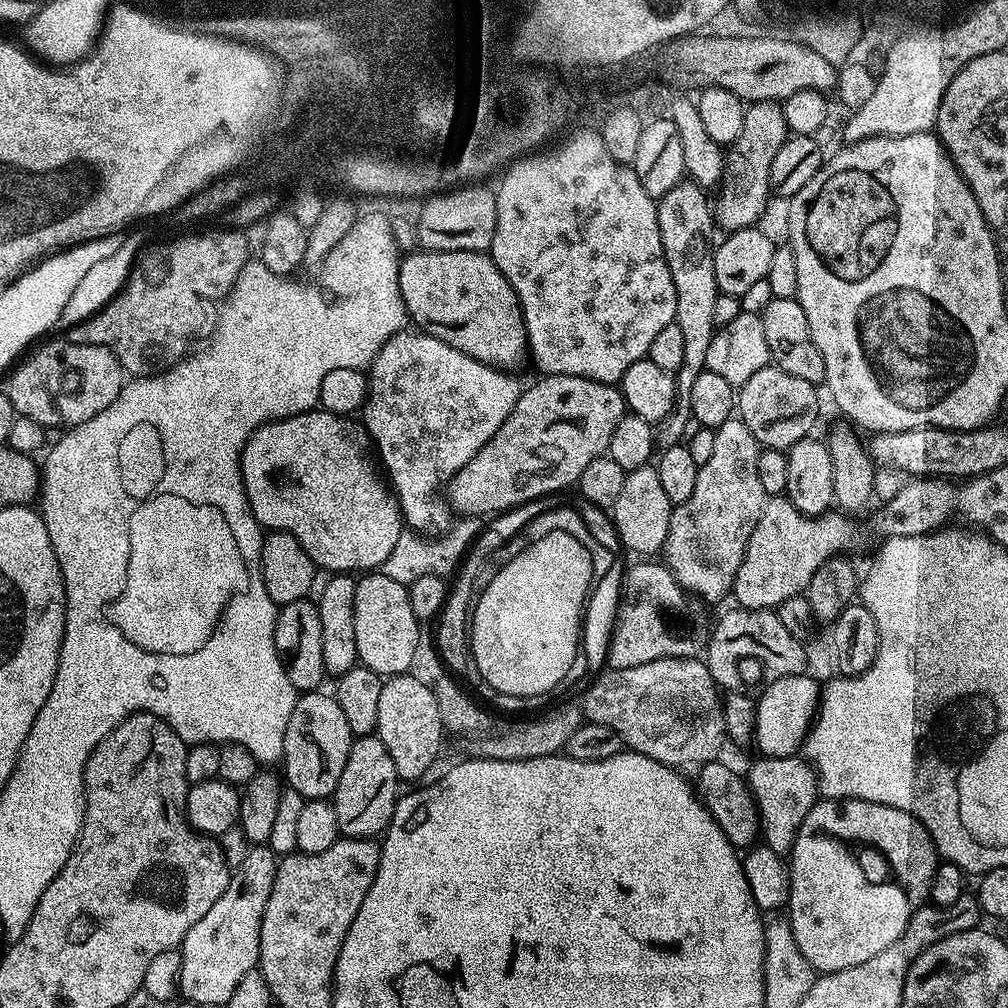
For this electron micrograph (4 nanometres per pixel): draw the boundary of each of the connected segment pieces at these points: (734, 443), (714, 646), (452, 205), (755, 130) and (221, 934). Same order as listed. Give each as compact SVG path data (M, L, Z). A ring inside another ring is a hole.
M733 418L722 422L720 428L715 429L716 437L714 438L714 450L710 453L710 462L700 465L698 470L698 482L694 482L694 494L690 494L690 498L686 498L686 502L675 505L672 509L672 517L670 518L670 530L666 534L666 542L662 549L663 563L667 564L672 575L680 584L680 587L687 590L689 593L697 592L699 599L704 602L708 600L720 600L725 595L726 597L731 593L732 583L738 574L738 566L742 566L744 561L744 551L748 545L750 534L754 530L754 526L758 522L758 518L764 509L764 501L766 499L764 491L762 490L762 482L758 482L758 458L762 451L759 444L757 444L754 434L750 434L750 430L738 418Z
M732 606L720 621L715 621L706 649L706 663L712 679L724 692L760 690L783 676L801 675L808 660L804 647L797 636L778 622L775 611Z
M456 186L443 194L436 194L425 203L422 210L419 243L430 251L476 251L487 253L492 247L496 229L496 194L490 187Z
M753 103L744 113L744 130L726 152L720 197L714 200L714 224L725 233L751 228L764 212L770 197L771 163L790 136L784 109L779 103Z
M252 846L240 860L240 865L231 869L226 890L222 890L222 898L190 926L184 943L179 949L181 954L181 972L178 992L185 1000L193 1000L198 1006L217 1004L223 1006L230 994L237 989L238 982L246 974L258 968L260 963L260 931L262 930L262 914L266 910L266 902L270 898L270 890L276 877L277 853L267 846Z

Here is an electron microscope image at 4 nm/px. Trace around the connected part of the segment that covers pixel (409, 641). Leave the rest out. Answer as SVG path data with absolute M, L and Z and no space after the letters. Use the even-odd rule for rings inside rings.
M372 570L356 580L354 590L354 642L359 663L374 670L381 678L402 676L416 660L420 648L421 621L417 620L414 610L410 610L410 594L407 587L399 584L392 576L383 576L383 571Z

